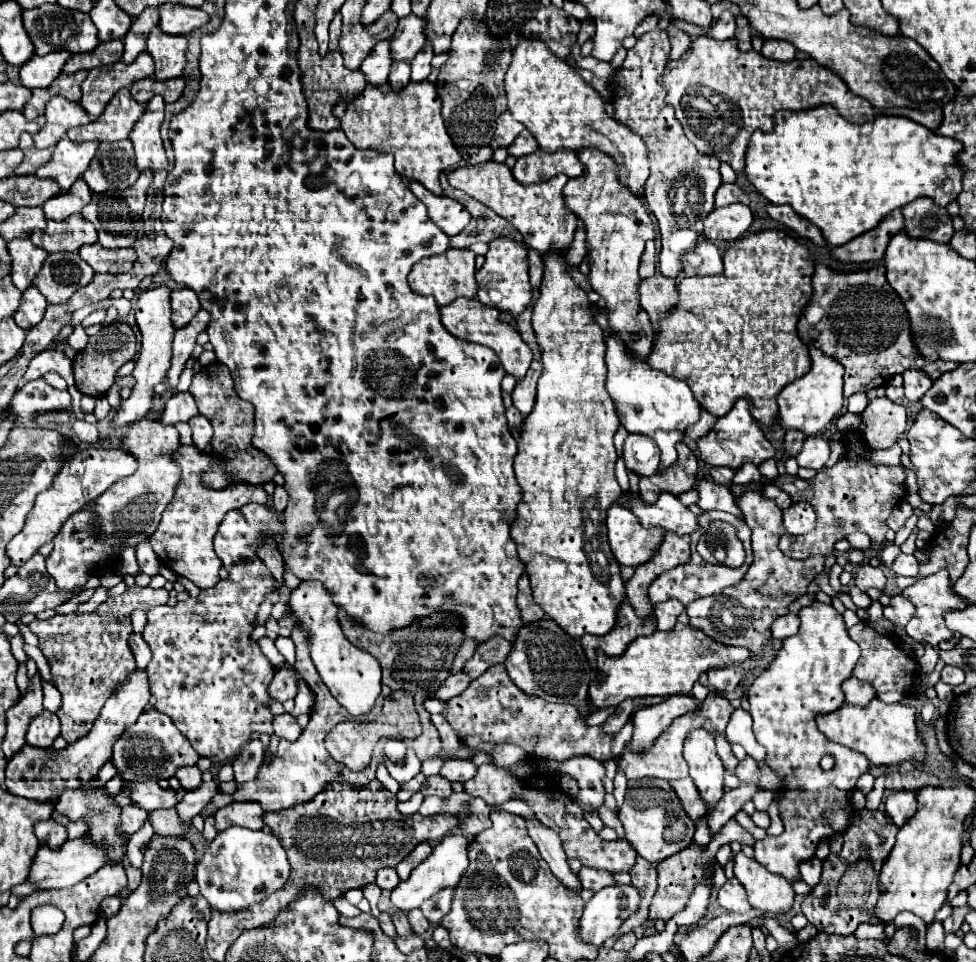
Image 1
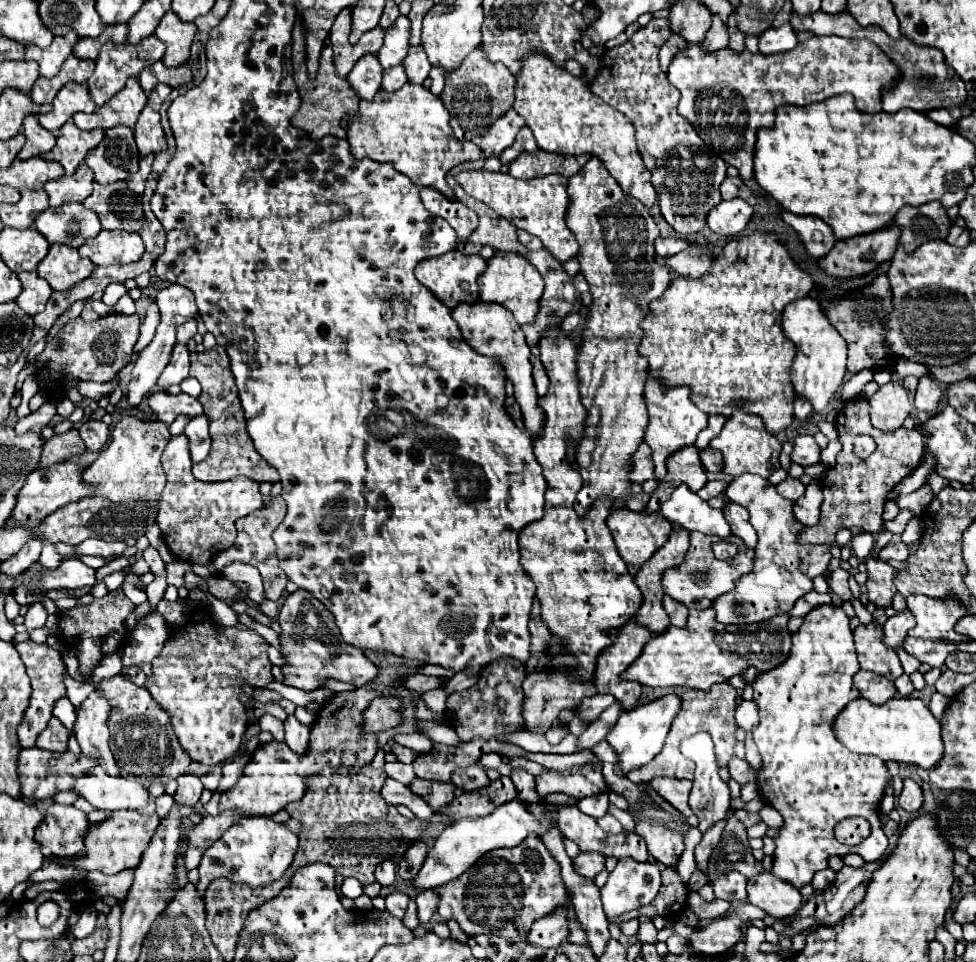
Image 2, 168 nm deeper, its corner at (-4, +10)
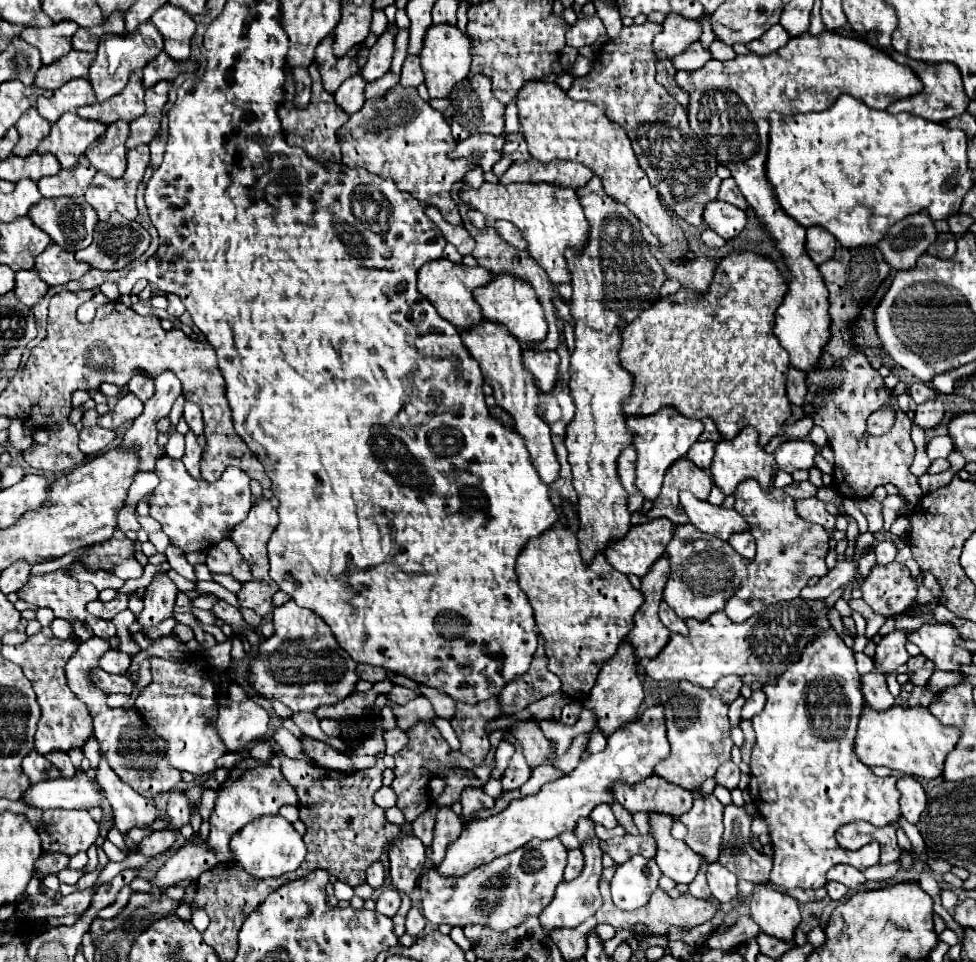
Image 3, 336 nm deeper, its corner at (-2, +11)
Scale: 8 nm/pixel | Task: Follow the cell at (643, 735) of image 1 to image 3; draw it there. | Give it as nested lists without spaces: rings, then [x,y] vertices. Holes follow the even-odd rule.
[[[654,705],[644,711],[642,719],[628,723],[624,729],[618,729],[612,737],[608,737],[608,745],[602,753],[580,759],[580,765],[572,773],[544,785],[536,795],[512,801],[512,805],[498,815],[468,823],[460,835],[460,841],[454,841],[448,847],[438,871],[444,875],[464,875],[478,865],[490,863],[492,859],[526,845],[534,837],[552,839],[564,831],[574,831],[578,819],[588,817],[596,805],[614,803],[614,783],[636,785],[652,777],[658,761],[668,755],[670,745],[664,729],[664,705]]]

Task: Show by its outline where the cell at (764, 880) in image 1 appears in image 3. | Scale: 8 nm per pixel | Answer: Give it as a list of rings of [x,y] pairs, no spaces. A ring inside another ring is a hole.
[[[756,885],[750,901],[750,915],[762,929],[780,941],[794,941],[794,931],[802,921],[796,899],[772,891],[764,885]]]

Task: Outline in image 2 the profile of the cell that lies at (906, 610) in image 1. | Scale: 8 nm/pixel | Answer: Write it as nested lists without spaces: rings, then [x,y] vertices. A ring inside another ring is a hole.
[[[906,608],[902,612],[896,612],[894,616],[888,618],[888,622],[884,624],[884,638],[886,638],[886,644],[890,648],[896,648],[896,646],[902,646],[902,638],[906,638],[908,630],[916,624],[914,620],[914,614]]]

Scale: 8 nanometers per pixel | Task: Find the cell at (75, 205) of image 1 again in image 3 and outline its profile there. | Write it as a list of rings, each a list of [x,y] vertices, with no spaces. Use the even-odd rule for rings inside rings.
[[[84,161],[70,169],[60,169],[52,177],[42,177],[38,181],[38,189],[44,197],[72,197],[72,195],[84,195],[86,189],[92,183],[92,177],[96,175],[96,169]]]

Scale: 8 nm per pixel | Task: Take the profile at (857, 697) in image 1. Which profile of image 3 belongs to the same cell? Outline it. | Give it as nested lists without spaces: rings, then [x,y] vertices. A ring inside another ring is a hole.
[[[872,671],[862,677],[862,693],[866,697],[866,703],[876,711],[886,711],[894,705],[894,697],[888,691],[886,677],[878,671]]]

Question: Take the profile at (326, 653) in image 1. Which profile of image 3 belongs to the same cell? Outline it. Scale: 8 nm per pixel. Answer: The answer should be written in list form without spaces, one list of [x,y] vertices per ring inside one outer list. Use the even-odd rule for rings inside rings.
[[[292,599],[274,609],[274,635],[260,643],[258,653],[248,663],[248,683],[254,693],[278,699],[292,711],[316,711],[322,705],[338,705],[356,693],[356,663],[340,645],[316,613],[298,607]]]

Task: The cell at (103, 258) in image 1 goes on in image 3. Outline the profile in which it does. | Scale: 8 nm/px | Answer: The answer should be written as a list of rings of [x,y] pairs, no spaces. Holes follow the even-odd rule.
[[[112,213],[108,221],[98,221],[94,231],[94,241],[90,247],[76,251],[76,261],[84,261],[94,269],[102,271],[116,271],[124,269],[128,263],[136,261],[150,245],[150,233],[138,223],[122,217],[120,213]]]

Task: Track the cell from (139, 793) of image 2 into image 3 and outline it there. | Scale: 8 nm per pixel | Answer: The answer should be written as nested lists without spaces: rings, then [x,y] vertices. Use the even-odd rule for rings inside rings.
[[[86,773],[74,775],[72,781],[64,779],[48,779],[36,785],[30,785],[22,795],[22,801],[32,809],[48,811],[48,809],[92,809],[100,805],[104,791],[98,789]]]

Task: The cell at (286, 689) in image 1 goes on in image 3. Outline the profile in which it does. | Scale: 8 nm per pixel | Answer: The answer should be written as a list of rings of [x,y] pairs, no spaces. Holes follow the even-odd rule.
[[[246,699],[242,703],[220,701],[216,727],[220,739],[226,745],[226,751],[242,751],[250,747],[248,743],[264,739],[268,731],[268,719],[268,713],[252,699]]]

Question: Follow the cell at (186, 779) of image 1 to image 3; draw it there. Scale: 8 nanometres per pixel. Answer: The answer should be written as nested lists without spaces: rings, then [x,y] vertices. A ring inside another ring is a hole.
[[[180,791],[170,793],[170,799],[168,799],[168,821],[170,821],[170,825],[174,825],[176,829],[180,829],[182,825],[190,823],[188,799],[186,799],[186,795],[180,793]]]

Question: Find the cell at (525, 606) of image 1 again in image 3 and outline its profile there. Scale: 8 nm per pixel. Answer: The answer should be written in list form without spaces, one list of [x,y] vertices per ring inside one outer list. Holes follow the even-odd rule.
[[[540,637],[528,673],[520,681],[512,681],[508,687],[504,687],[504,693],[500,693],[500,707],[522,711],[530,703],[548,697],[556,691],[560,691],[560,681],[554,673],[548,671],[548,659],[544,655],[544,639]]]

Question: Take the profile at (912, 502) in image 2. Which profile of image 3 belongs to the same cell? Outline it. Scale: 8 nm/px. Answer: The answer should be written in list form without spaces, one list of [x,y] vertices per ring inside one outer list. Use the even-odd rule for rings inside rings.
[[[888,495],[882,503],[882,517],[884,517],[884,531],[888,531],[892,527],[892,523],[900,517],[908,513],[908,505],[902,501],[900,495]]]

